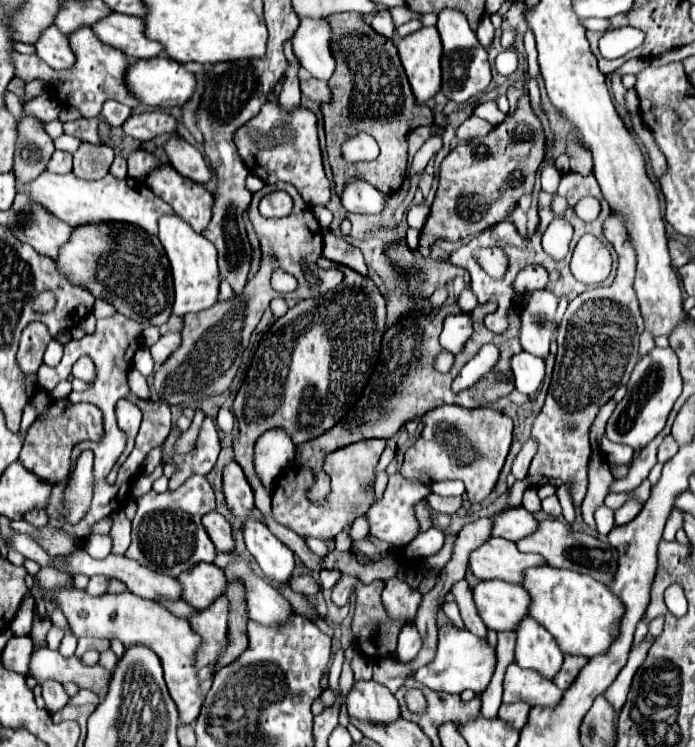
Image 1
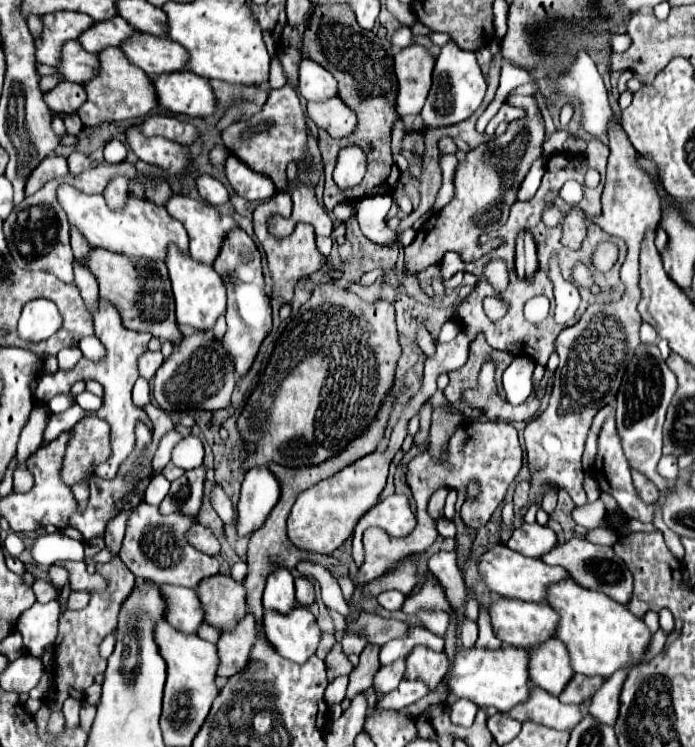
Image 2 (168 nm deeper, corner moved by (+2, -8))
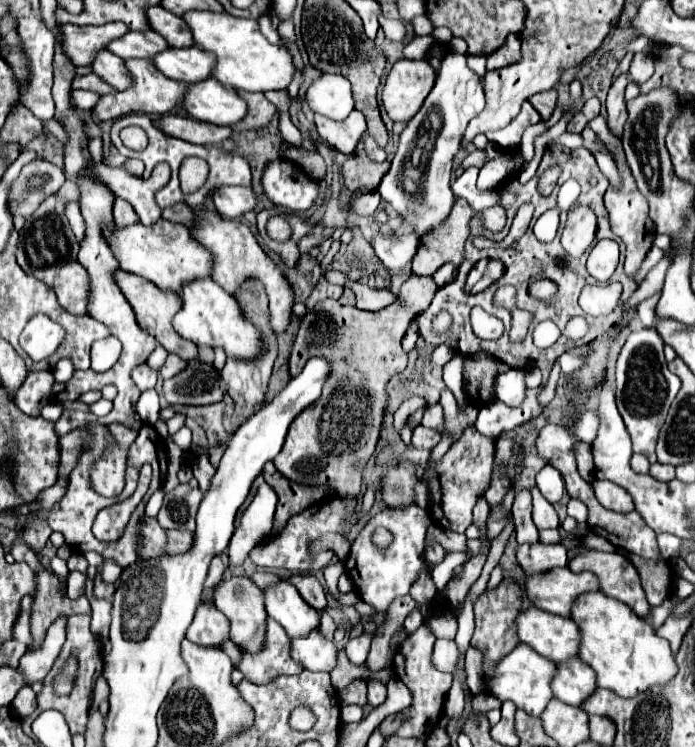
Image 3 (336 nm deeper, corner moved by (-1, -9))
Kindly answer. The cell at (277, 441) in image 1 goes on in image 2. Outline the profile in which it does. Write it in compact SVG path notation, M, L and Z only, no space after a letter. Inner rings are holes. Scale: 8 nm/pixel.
M254 467L246 473L246 479L242 483L242 493L238 501L238 519L236 519L236 531L240 537L252 535L256 529L260 529L278 503L280 497L280 485L276 477L270 473L270 469Z

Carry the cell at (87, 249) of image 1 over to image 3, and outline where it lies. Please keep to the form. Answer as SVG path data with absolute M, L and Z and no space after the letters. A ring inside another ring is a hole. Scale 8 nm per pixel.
M117 270L113 276L115 276L115 282L117 282L117 286L121 288L123 296L125 296L127 302L131 304L131 308L133 308L133 312L135 312L135 318L137 318L137 324L139 324L141 330L145 330L147 334L155 336L157 342L159 342L167 352L173 352L173 354L181 356L181 358L187 360L187 362L193 360L193 358L197 358L197 346L195 346L193 342L185 340L183 336L179 336L179 334L175 332L173 324L171 324L171 322L173 322L173 316L181 310L181 298L179 298L179 294L175 294L173 290L161 290L161 288L157 288L153 282L149 282L149 280L141 278L141 276L129 274L129 272L125 272L125 270Z

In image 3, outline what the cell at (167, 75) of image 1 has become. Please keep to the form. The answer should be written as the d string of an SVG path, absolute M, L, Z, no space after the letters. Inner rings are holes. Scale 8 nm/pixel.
M215 78L189 84L181 108L195 120L219 126L231 126L247 114L247 104L237 92L223 88Z

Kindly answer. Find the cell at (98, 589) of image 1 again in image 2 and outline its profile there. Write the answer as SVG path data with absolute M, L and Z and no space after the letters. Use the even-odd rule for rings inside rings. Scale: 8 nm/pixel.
M72 591L68 595L68 601L66 601L66 609L82 609L86 607L90 601L90 593L86 591Z

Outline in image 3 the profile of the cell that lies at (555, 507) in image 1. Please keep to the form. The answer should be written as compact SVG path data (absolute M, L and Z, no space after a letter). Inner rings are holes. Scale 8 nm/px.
M545 466L537 474L537 488L541 490L541 494L551 504L557 504L561 500L561 496L565 494L565 482L563 482L561 472L557 468L553 468L553 466Z

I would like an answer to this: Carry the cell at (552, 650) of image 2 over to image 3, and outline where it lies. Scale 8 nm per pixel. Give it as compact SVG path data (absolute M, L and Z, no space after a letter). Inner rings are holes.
M579 658L557 662L555 676L551 680L551 690L555 698L571 706L581 706L581 702L589 698L595 688L595 674L585 662L581 662Z

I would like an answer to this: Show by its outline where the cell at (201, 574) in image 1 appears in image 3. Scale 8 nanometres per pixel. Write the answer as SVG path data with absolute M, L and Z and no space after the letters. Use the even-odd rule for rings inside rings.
M231 576L231 578L225 578L215 588L213 604L229 618L229 622L231 622L229 636L239 648L249 650L249 652L261 650L261 642L265 640L265 622L267 622L261 588L257 588L247 576Z

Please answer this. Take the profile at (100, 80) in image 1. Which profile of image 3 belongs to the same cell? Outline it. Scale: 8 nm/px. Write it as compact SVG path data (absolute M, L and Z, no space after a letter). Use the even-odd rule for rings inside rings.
M147 58L125 60L125 66L127 66L127 70L129 70L129 74L133 78L133 84L127 90L123 90L123 92L101 96L99 102L93 108L93 116L95 118L99 118L101 122L105 122L105 120L117 120L117 118L121 118L125 114L131 114L131 112L143 112L143 114L149 114L149 116L161 116L161 114L169 112L173 106L181 104L183 94L187 90L187 84L173 82L173 80L165 78L153 66L153 62L147 60Z

